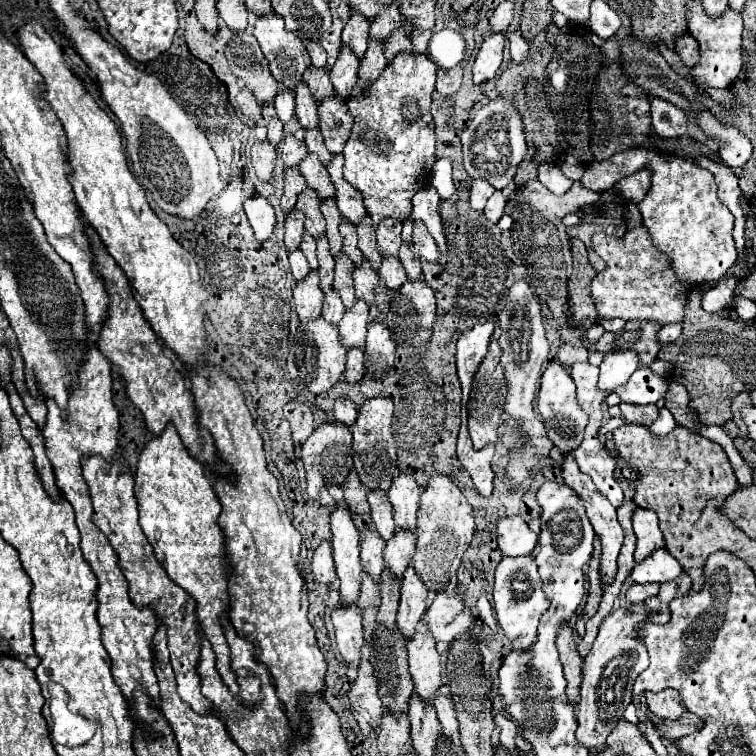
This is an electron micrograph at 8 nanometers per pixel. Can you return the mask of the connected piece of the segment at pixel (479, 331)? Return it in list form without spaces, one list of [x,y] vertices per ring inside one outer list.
[[[486,321],[482,325],[474,325],[474,327],[466,329],[458,339],[456,367],[458,367],[458,377],[460,377],[460,385],[462,385],[462,411],[464,411],[464,415],[468,415],[466,401],[470,397],[474,373],[476,373],[478,365],[482,363],[484,355],[488,353],[488,343],[490,343],[492,331],[494,331],[494,323]]]

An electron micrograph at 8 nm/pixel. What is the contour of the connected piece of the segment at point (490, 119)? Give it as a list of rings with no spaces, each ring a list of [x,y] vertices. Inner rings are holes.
[[[504,97],[492,99],[488,105],[484,105],[468,123],[468,127],[462,131],[460,141],[462,141],[462,163],[468,175],[472,179],[486,179],[498,191],[510,185],[520,161],[526,155],[522,117],[514,109],[514,105]]]

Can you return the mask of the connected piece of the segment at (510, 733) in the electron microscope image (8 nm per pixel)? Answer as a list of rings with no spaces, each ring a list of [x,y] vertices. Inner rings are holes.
[[[498,713],[494,717],[496,725],[500,725],[500,745],[510,751],[510,753],[518,753],[516,751],[516,737],[518,737],[518,729],[516,729],[516,723],[512,719],[506,719],[502,713]]]

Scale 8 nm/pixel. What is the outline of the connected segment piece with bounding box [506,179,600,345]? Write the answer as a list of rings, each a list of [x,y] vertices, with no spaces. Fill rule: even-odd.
[[[532,179],[526,181],[522,187],[514,191],[514,197],[508,199],[506,203],[506,213],[514,219],[512,223],[512,239],[514,239],[514,249],[522,255],[522,261],[526,265],[526,281],[534,289],[536,297],[544,301],[550,311],[554,313],[554,319],[558,323],[560,335],[564,343],[570,345],[582,345],[582,329],[572,329],[568,325],[566,309],[568,309],[568,297],[566,297],[566,285],[568,285],[568,275],[572,273],[572,255],[570,255],[570,245],[568,245],[568,235],[566,227],[562,223],[562,217],[568,213],[578,211],[584,205],[596,203],[600,199],[600,193],[586,189],[580,181],[576,181],[568,193],[564,195],[554,195],[550,193],[540,181]]]

